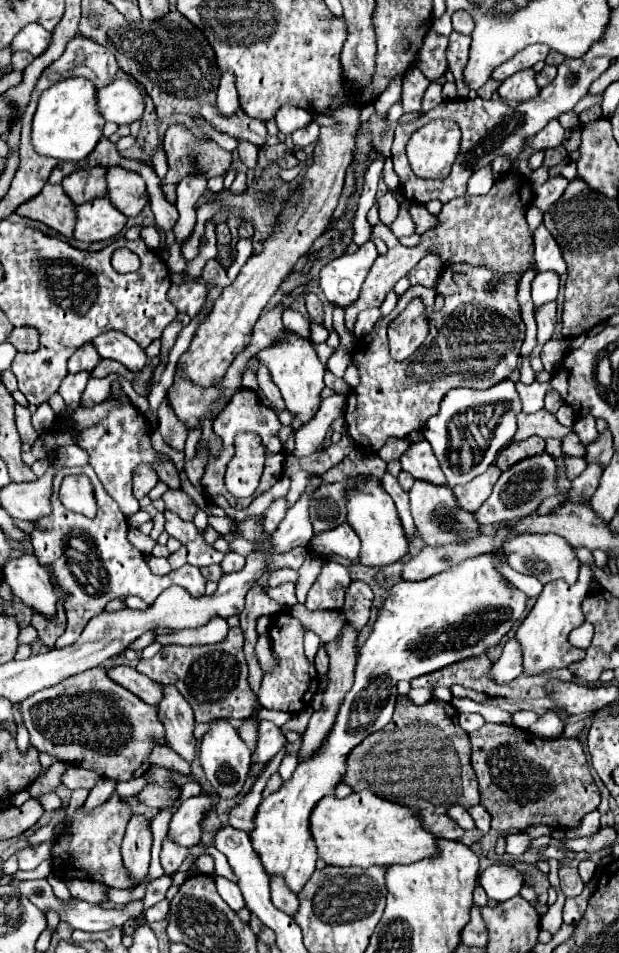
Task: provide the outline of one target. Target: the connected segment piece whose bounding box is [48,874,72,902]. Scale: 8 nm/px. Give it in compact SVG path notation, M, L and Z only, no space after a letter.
M50 874L48 876L48 882L50 882L50 886L52 886L52 890L56 892L56 896L58 896L58 900L64 900L64 902L68 902L68 900L72 900L72 894L70 894L70 890L68 890L68 886L60 880L60 878L56 878L54 874Z

